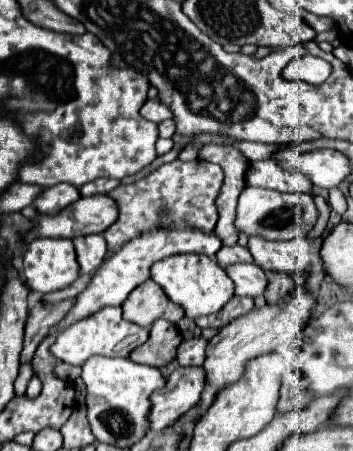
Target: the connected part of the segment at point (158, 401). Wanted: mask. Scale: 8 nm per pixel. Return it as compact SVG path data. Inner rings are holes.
M179 366L167 378L165 388L151 396L151 430L165 430L185 416L205 390L207 376L203 366Z

